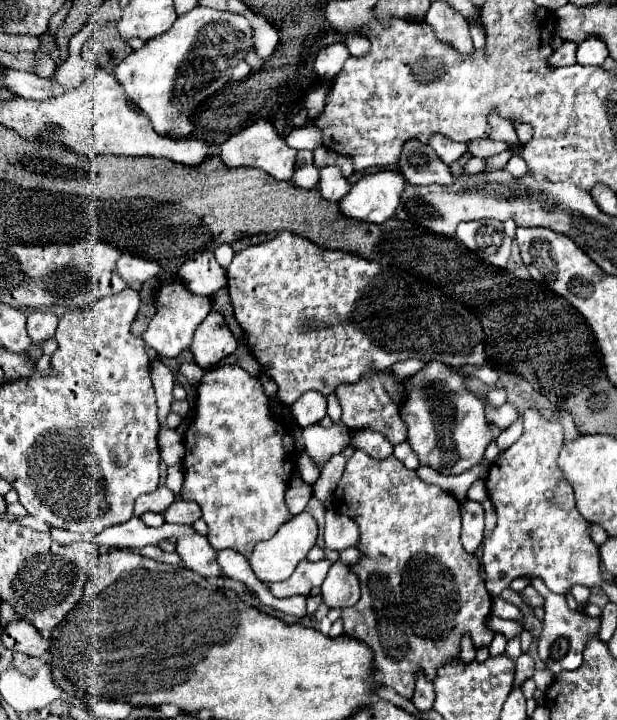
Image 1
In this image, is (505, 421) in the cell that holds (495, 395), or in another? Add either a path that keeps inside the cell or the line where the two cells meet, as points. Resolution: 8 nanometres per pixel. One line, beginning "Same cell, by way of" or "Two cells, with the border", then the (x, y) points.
Two cells, with the border (490, 405), (492, 405), (492, 407), (497, 407), (502, 406), (504, 403), (507, 403)

